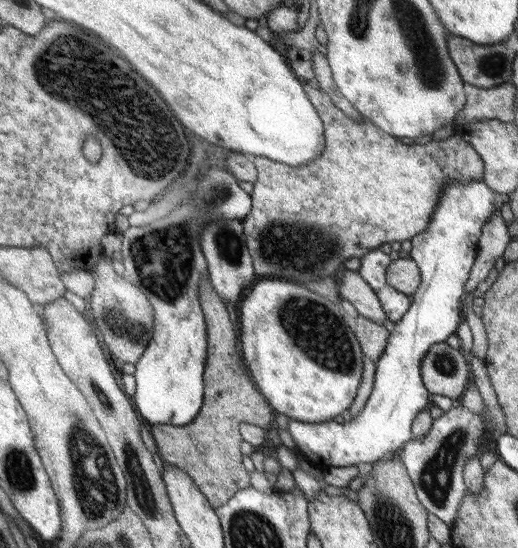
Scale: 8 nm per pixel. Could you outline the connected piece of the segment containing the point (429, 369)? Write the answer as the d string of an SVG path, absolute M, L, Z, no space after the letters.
M447 342L432 345L421 363L424 385L430 394L450 397L457 402L469 381L465 357Z

